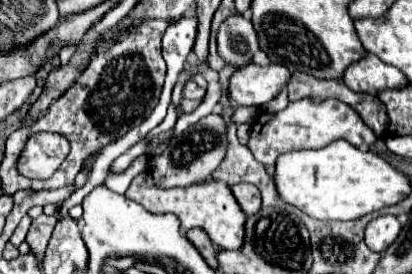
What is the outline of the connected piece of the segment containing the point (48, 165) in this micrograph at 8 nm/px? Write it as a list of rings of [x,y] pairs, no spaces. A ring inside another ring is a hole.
[[[58,133],[32,135],[20,155],[18,171],[30,179],[48,179],[70,153],[70,143]]]

